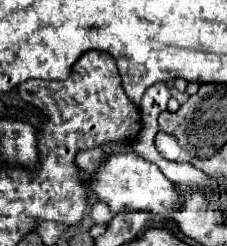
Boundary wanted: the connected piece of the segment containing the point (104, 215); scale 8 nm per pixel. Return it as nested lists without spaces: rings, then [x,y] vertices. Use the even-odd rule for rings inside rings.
[[[96,202],[90,210],[90,218],[94,224],[108,224],[108,220],[112,218],[114,214],[110,212],[110,208],[104,204],[104,202]]]

